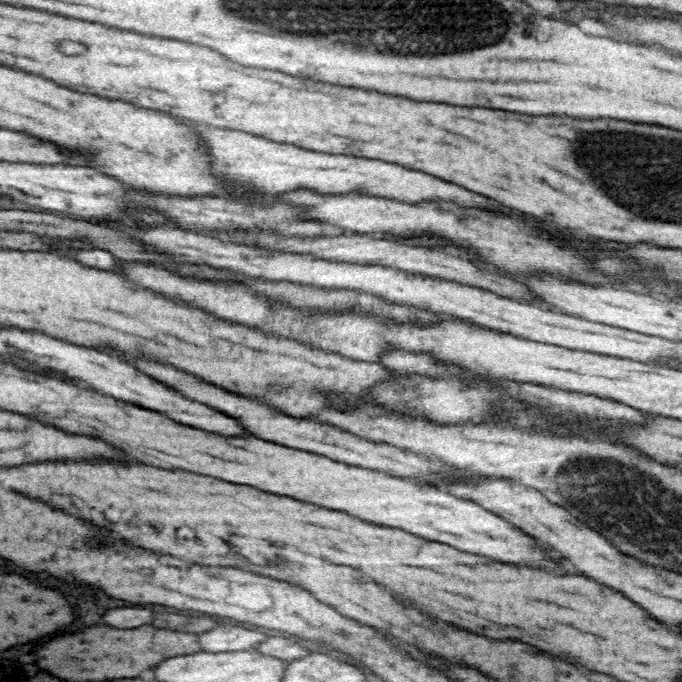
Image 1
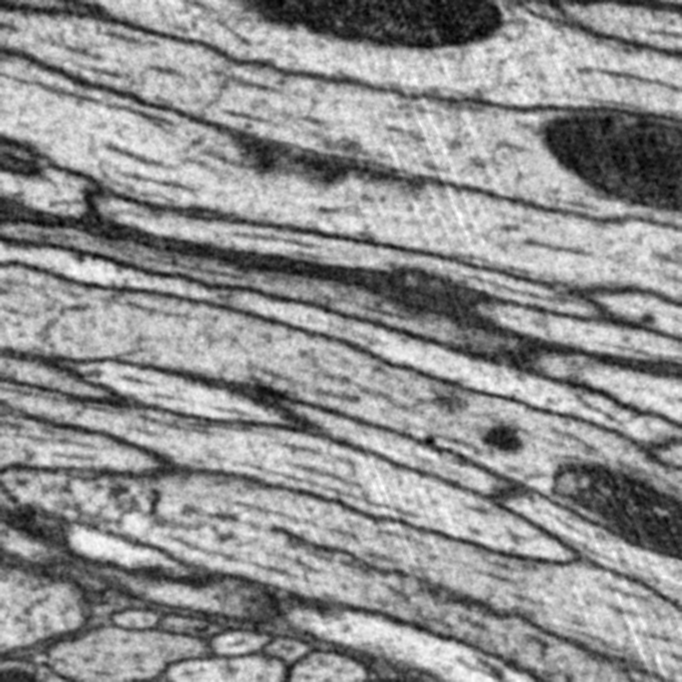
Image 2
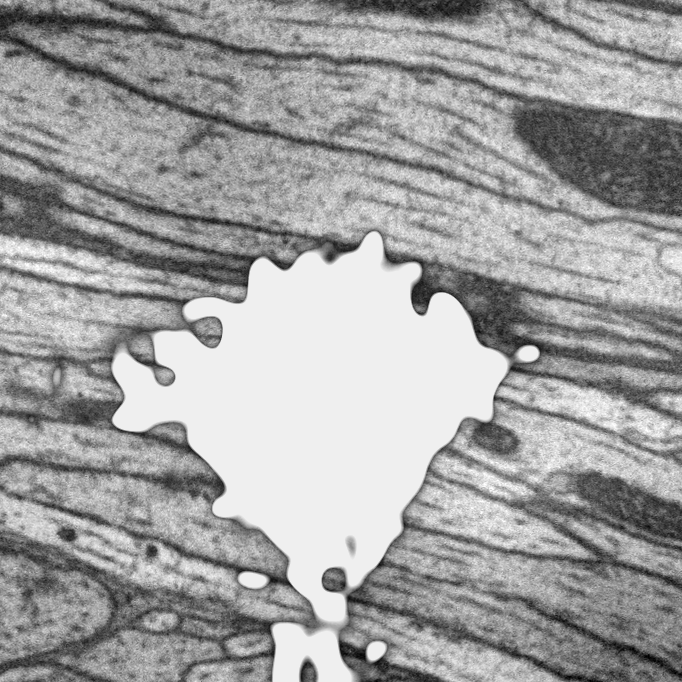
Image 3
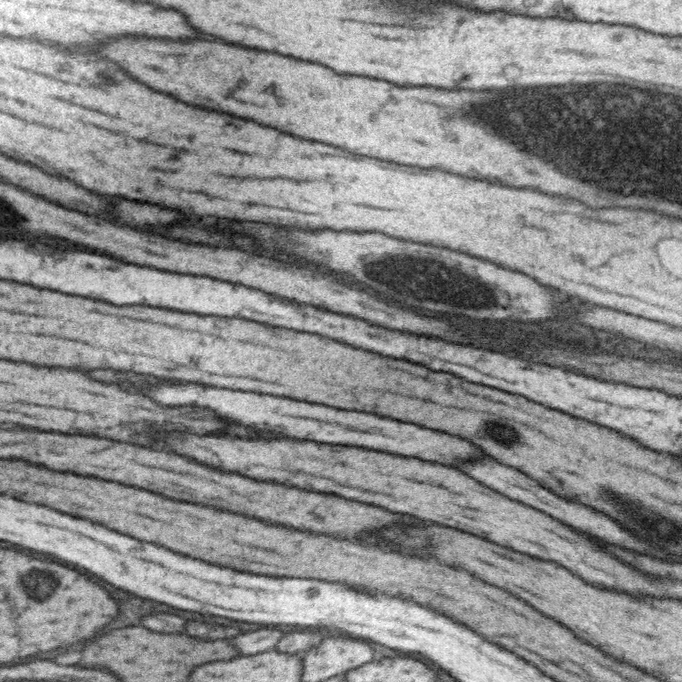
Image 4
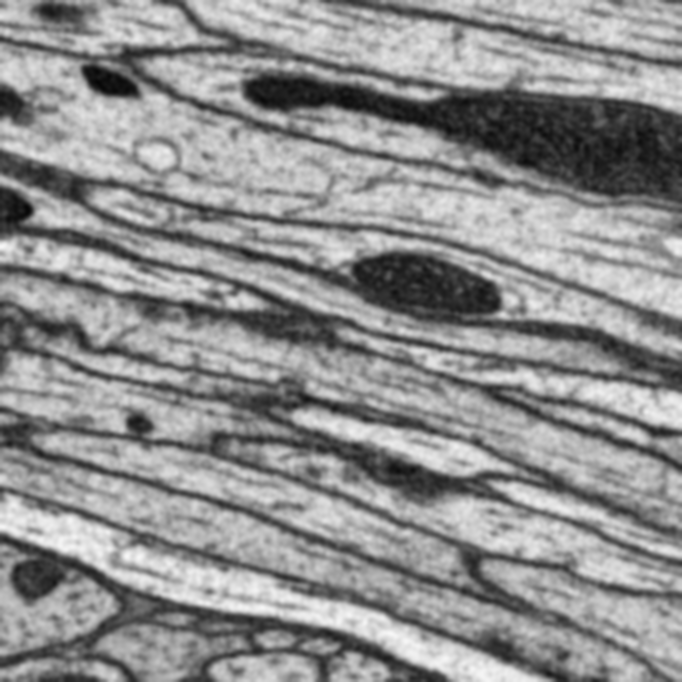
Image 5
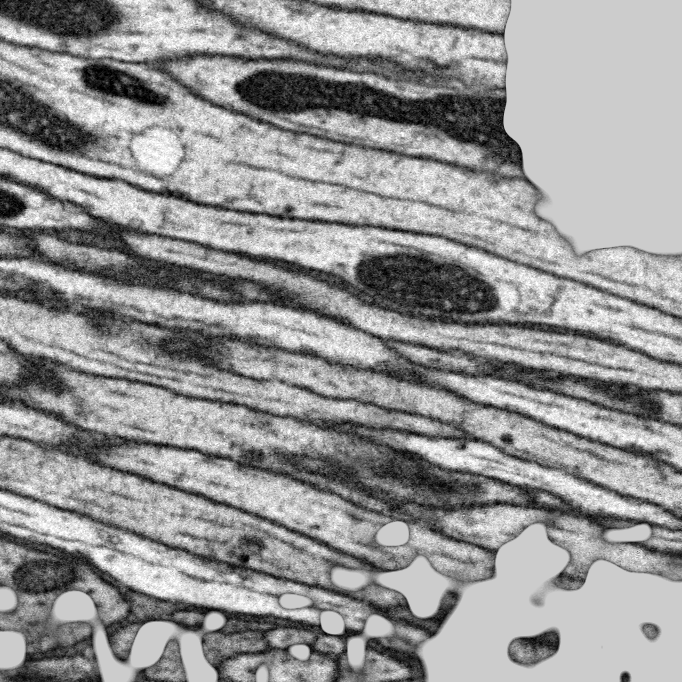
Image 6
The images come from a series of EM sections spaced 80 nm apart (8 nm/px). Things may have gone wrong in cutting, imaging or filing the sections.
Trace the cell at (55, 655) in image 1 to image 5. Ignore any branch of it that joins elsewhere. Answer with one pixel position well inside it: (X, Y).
(153, 655)

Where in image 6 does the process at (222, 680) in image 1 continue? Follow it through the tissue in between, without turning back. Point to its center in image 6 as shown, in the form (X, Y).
(283, 673)

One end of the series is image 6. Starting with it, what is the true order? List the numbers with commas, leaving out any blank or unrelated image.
6, 5, 4, 3, 2, 1

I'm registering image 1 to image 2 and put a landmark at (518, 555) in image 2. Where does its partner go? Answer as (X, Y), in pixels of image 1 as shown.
(518, 566)

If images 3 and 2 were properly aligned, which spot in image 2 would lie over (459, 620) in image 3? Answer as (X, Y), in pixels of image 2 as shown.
(455, 624)

